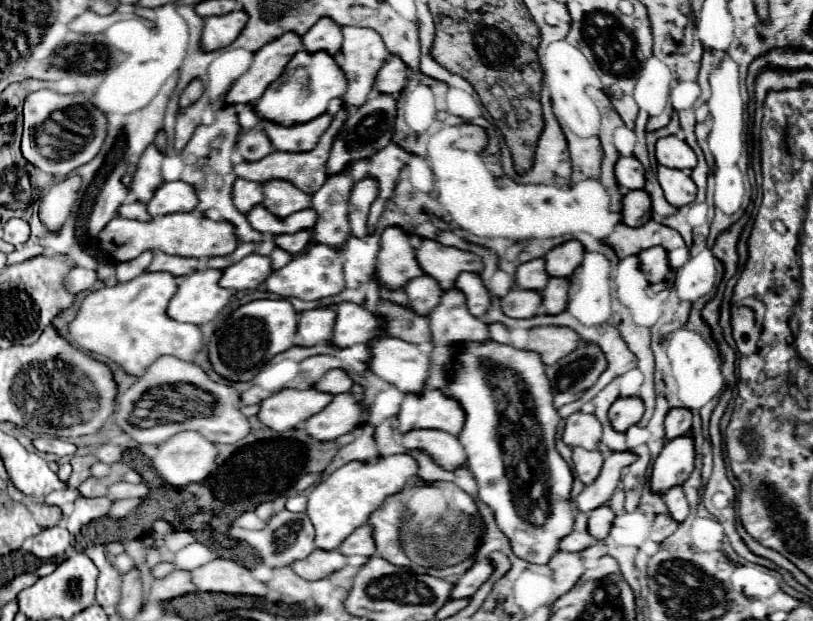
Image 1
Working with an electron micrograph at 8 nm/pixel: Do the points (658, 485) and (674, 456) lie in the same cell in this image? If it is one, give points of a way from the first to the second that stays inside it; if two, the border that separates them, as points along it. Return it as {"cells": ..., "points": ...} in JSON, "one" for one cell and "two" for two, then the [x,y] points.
{"cells":"one","points":[[663,470]]}

